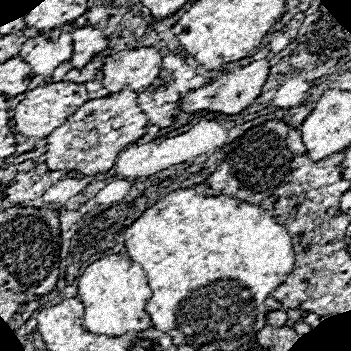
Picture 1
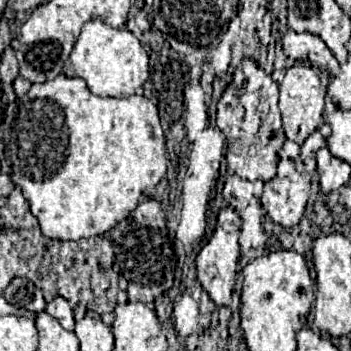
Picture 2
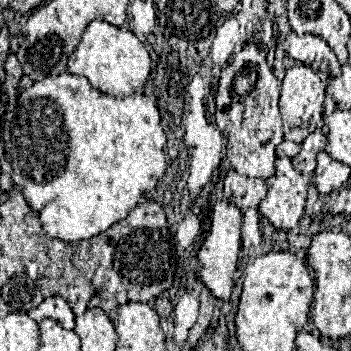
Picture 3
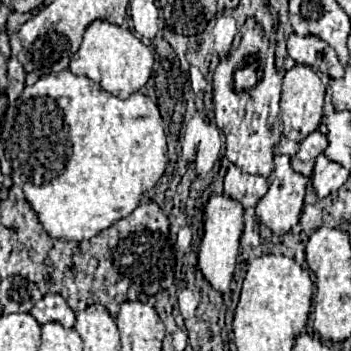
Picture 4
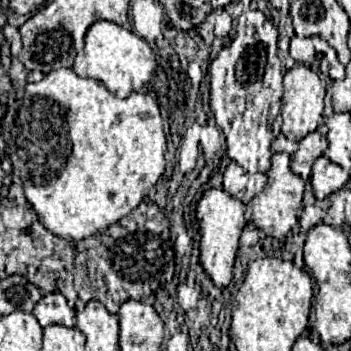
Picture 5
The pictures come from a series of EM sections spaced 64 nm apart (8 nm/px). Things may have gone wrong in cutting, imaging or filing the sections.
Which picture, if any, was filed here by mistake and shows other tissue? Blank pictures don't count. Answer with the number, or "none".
none

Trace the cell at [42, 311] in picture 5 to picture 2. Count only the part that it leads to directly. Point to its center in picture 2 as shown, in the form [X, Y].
[63, 312]

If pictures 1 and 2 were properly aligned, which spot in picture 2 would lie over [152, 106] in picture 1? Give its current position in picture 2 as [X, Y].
[247, 192]

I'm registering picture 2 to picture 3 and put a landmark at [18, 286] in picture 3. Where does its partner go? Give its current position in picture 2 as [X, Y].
[18, 286]

